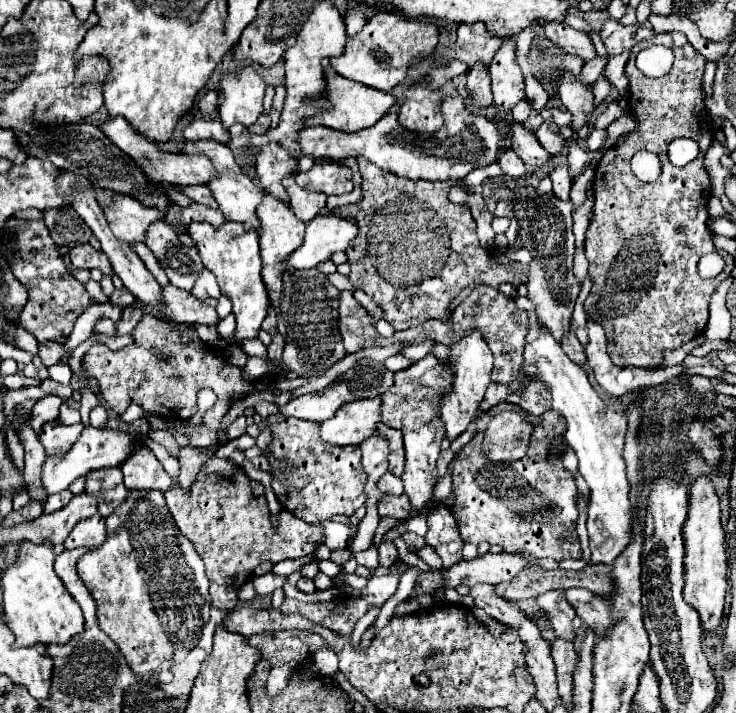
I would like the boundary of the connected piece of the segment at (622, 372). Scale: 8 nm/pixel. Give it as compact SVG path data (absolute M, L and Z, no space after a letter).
M588 319L588 337L590 343L584 347L588 355L588 365L592 367L596 381L600 387L614 399L622 397L636 387L656 387L672 377L682 373L682 365L676 367L660 367L660 369L632 369L632 367L616 367L606 353L606 337L604 329Z

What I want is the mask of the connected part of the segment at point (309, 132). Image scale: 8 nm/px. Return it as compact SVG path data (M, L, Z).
M448 81L442 89L444 103L444 127L434 135L418 135L402 125L398 125L396 111L386 113L374 127L344 133L334 131L328 127L304 127L300 131L300 145L304 155L312 155L316 159L330 159L330 161L344 161L346 157L366 157L382 169L390 169L400 177L408 179L428 179L428 181L448 181L448 179L464 179L476 167L490 165L500 155L502 137L498 129L478 113L470 111L460 97L456 85Z

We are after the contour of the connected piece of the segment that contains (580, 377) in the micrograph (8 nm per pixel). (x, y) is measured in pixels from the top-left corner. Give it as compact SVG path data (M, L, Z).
M540 327L540 337L534 343L526 345L524 359L538 365L540 381L544 381L550 387L552 409L560 411L566 419L564 441L576 451L576 457L580 461L580 473L592 491L590 507L588 507L588 523L586 523L588 535L590 535L590 549L592 549L590 563L612 563L632 543L632 503L628 501L628 479L626 479L626 465L624 465L624 457L622 457L628 421L626 421L624 413L618 415L616 411L610 411L610 407L598 397L598 393L590 385L584 369L566 357L560 343L544 327Z

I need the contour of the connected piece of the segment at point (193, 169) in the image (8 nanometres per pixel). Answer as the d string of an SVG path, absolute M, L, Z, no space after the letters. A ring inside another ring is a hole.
M116 117L112 121L110 119L100 121L100 129L116 147L120 147L128 157L132 157L136 161L136 165L144 171L144 175L154 183L170 183L170 185L176 185L176 187L208 185L208 181L212 181L212 177L216 177L216 167L212 165L212 161L208 161L208 157L186 155L186 153L180 153L180 155L162 153L156 143L152 143L146 137L142 137L140 133L136 133L124 117Z

